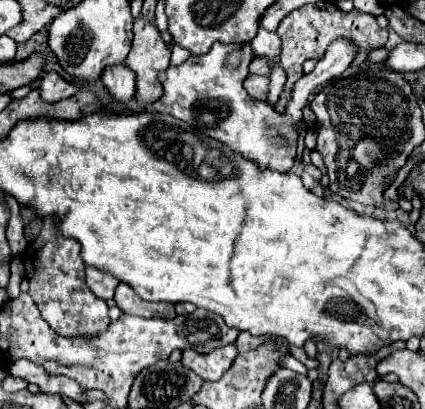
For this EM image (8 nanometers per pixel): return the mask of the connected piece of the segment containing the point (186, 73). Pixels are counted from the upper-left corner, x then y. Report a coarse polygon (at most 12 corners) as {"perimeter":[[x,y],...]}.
{"perimeter":[[250,44],[158,74],[170,114],[288,172],[296,124],[248,96]]}

